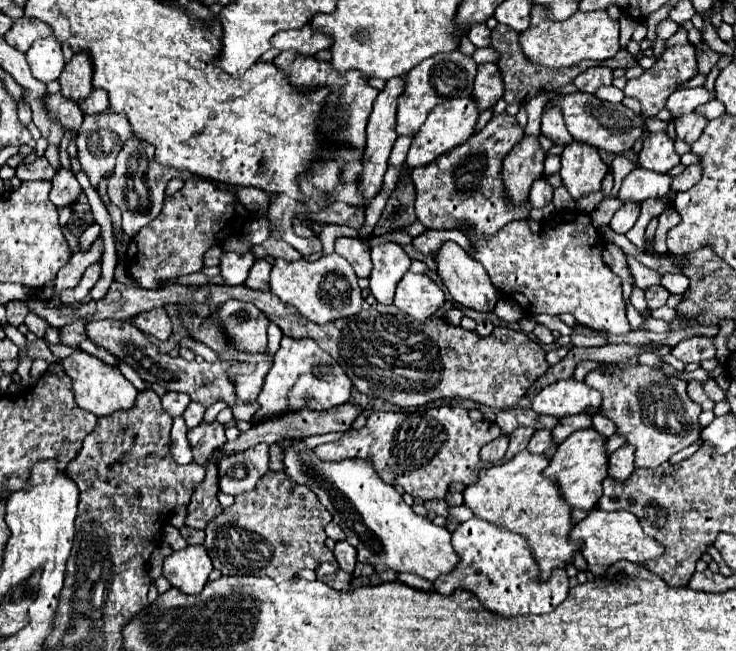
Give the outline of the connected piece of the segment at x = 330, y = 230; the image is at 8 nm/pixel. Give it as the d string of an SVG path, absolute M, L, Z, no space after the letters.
M325 224L319 238L320 240L327 240L327 254L335 251L335 241L342 236L357 237L358 231L346 225Z

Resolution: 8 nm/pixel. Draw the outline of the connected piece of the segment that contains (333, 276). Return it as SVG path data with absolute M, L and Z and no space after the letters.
M338 254L322 256L314 262L276 260L272 274L270 274L270 292L274 292L284 304L294 306L310 322L326 324L334 318L346 318L362 310L364 298L362 298L362 292L356 280L358 278L350 262Z

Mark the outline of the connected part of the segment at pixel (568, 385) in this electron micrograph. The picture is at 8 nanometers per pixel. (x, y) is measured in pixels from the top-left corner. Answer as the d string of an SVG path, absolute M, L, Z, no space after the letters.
M574 378L558 380L542 388L532 400L532 410L536 414L556 418L580 414L586 412L588 408L600 408L600 406L602 406L602 394Z

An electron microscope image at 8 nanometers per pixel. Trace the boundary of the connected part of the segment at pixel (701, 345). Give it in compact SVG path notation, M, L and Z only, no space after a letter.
M694 336L688 340L682 340L676 348L672 348L672 354L682 362L702 362L708 358L714 358L716 350L712 346L712 338Z

